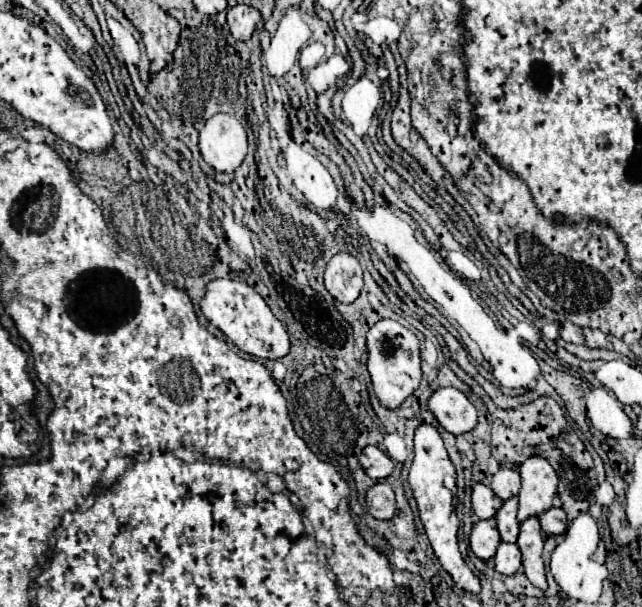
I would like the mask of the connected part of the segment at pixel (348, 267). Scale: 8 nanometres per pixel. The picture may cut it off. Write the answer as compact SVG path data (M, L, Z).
M340 252L332 256L332 260L326 264L324 282L326 282L326 290L338 302L350 304L358 298L362 290L362 266L352 254Z

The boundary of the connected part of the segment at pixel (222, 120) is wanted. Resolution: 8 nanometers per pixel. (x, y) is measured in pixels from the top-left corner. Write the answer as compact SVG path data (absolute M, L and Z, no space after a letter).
M216 114L200 130L200 154L216 172L234 172L246 156L244 126L228 114Z

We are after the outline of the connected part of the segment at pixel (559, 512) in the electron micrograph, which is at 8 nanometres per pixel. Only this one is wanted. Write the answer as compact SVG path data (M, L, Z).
M550 508L548 512L544 512L544 516L540 516L540 526L546 536L564 534L568 528L566 512L562 508Z

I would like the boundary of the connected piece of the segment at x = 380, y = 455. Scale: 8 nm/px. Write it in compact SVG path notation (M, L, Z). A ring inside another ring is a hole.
M366 446L358 460L360 460L360 466L364 468L364 472L374 480L384 480L394 470L394 462L378 446Z

